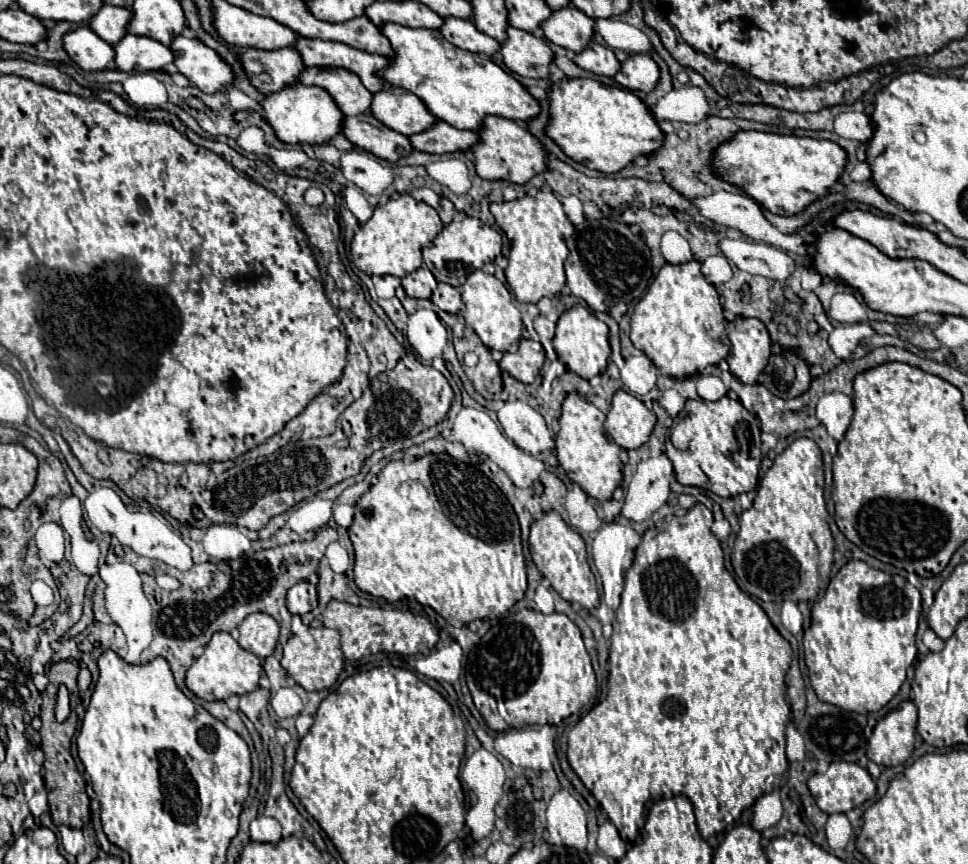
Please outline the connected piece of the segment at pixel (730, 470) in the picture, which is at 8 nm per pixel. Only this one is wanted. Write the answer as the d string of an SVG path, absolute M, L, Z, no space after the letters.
M727 395L717 401L689 399L665 435L665 453L671 459L675 477L681 485L701 487L719 497L735 497L757 487L761 463L759 451L755 449L757 435L757 417L739 401L733 401Z

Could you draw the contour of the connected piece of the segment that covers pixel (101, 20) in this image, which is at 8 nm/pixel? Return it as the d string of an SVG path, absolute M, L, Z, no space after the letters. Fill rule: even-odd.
M103 5L89 19L89 29L97 33L105 43L113 45L113 41L125 33L125 21L129 21L129 9L113 9L113 5Z

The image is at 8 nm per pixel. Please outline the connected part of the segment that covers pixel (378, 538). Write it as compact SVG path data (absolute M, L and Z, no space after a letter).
M429 453L419 459L411 461L389 461L381 473L379 481L371 485L371 489L357 501L355 505L355 517L353 525L349 527L349 539L355 549L355 585L374 597L383 597L387 601L397 601L397 599L415 599L421 605L429 605L435 609L445 621L449 621L455 627L463 627L471 623L473 619L485 619L491 615L501 615L509 611L517 601L523 599L525 589L527 589L527 575L525 575L525 559L523 559L523 549L521 549L521 533L519 533L519 521L517 515L507 501L507 497L501 493L501 489L487 477L483 475L475 465L463 463L453 459L447 453Z

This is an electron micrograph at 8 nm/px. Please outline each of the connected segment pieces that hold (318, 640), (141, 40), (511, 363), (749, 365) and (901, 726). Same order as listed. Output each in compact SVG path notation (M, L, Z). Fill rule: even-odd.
M317 627L309 629L305 637L293 635L285 647L283 647L283 657L281 657L281 667L291 675L305 691L321 691L329 689L339 673L343 671L343 651L339 645L339 633L335 629L327 627Z
M125 33L119 43L113 45L115 51L115 67L119 71L159 71L165 65L173 63L173 53L165 45L157 45L157 41L149 41L149 37L133 37L133 33Z
M523 339L517 353L503 353L499 367L521 383L533 383L535 377L539 375L539 369L543 367L543 361L545 361L545 351L541 343Z
M737 317L727 323L731 351L727 357L729 371L741 383L755 383L771 355L771 339L759 319Z
M903 701L895 711L877 721L869 739L867 757L879 767L901 765L915 747L917 707L913 701Z

